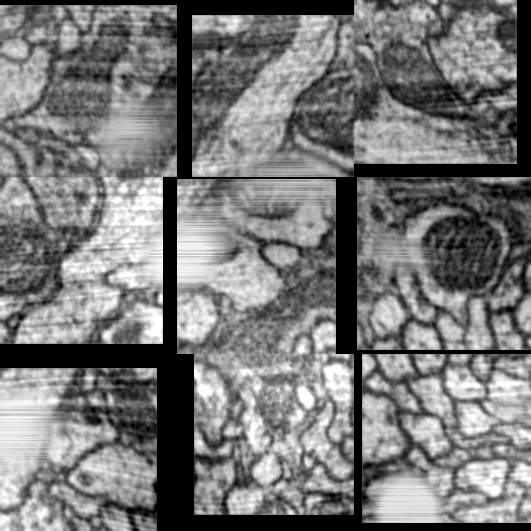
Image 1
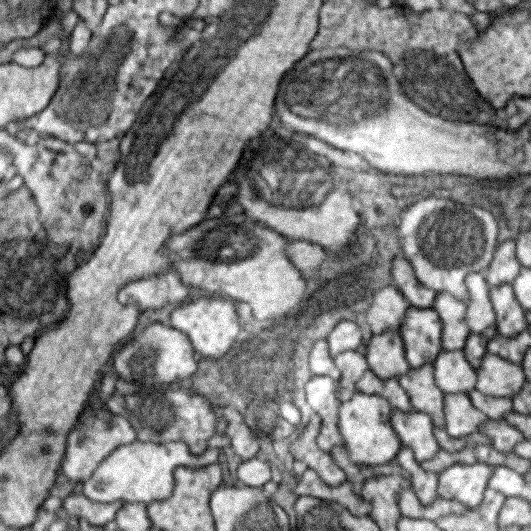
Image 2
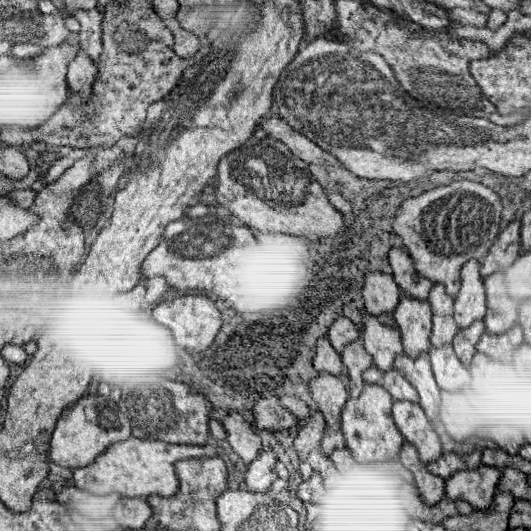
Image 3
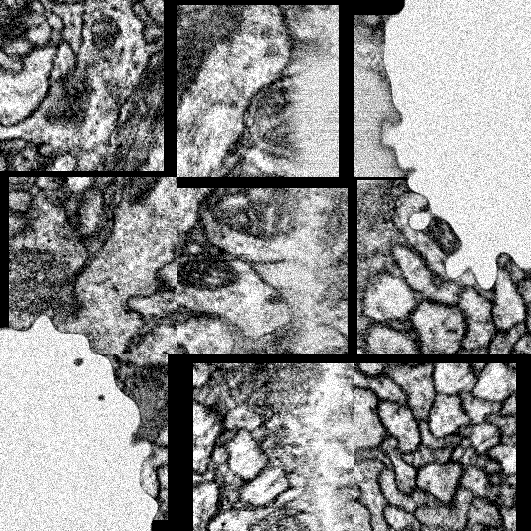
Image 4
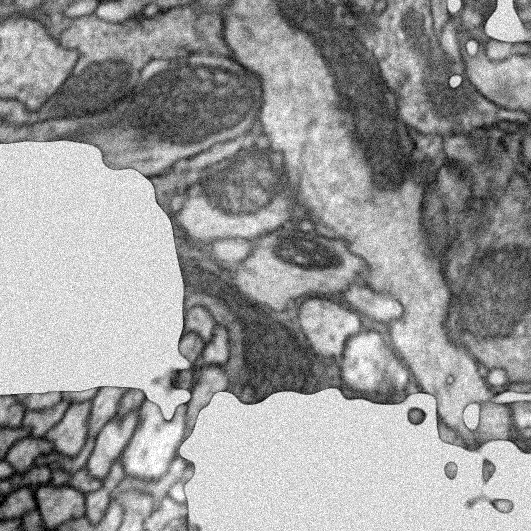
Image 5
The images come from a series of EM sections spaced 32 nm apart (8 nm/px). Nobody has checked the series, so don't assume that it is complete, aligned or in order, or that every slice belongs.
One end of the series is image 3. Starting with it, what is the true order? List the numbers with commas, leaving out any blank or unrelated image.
3, 4, 5, 1, 2

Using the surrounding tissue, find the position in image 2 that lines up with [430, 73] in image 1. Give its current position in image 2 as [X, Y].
[459, 80]

